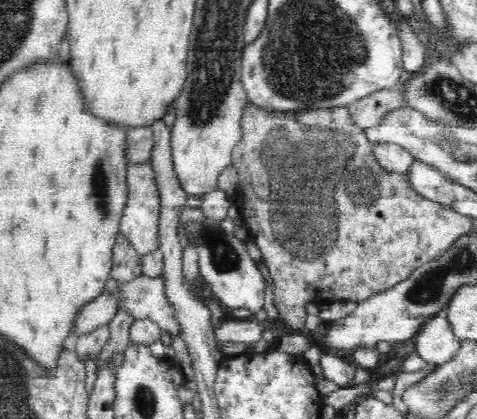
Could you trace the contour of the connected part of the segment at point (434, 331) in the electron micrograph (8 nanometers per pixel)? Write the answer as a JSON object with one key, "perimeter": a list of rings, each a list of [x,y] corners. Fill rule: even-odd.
{"perimeter":[[[445,315],[431,318],[416,335],[416,353],[428,364],[438,366],[452,360],[460,348],[461,341],[452,334]]]}

